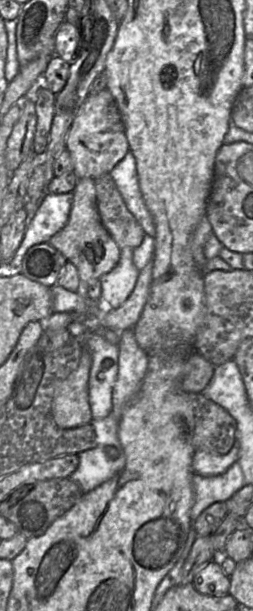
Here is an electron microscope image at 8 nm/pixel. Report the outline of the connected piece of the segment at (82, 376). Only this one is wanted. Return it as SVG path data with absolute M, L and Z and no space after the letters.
M85 346L78 368L55 390L52 415L56 425L62 429L91 424L93 420L88 387L91 365L91 352Z

